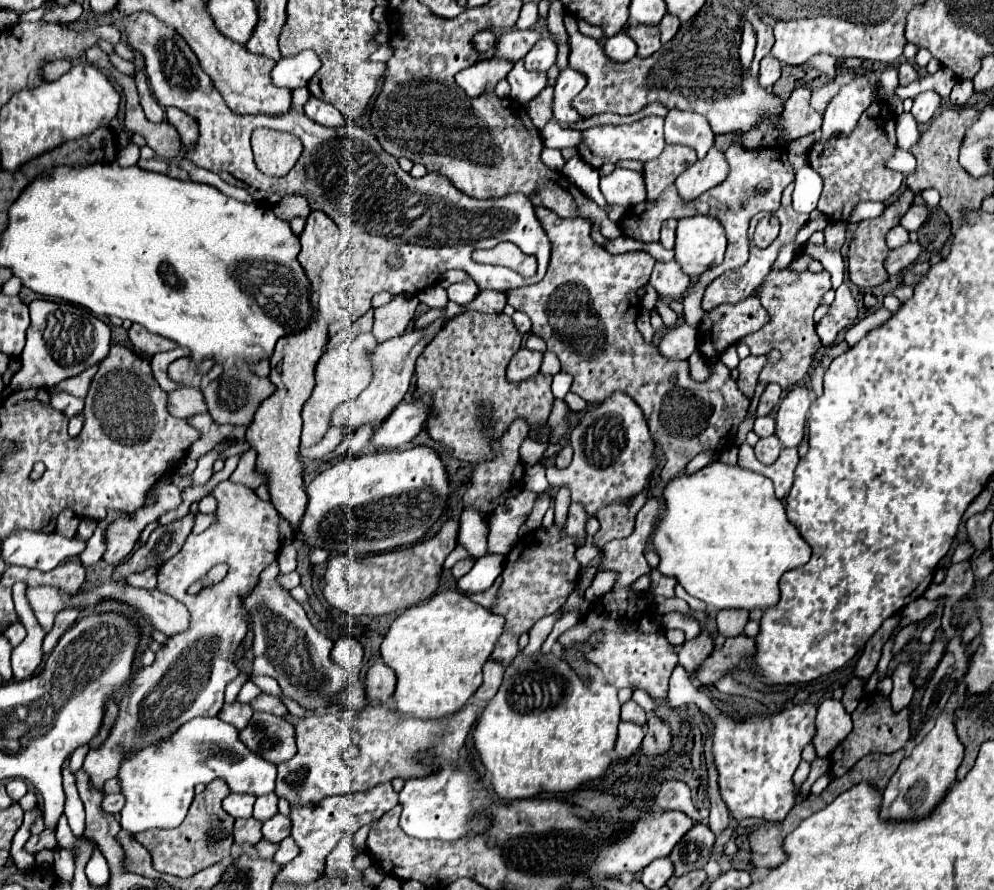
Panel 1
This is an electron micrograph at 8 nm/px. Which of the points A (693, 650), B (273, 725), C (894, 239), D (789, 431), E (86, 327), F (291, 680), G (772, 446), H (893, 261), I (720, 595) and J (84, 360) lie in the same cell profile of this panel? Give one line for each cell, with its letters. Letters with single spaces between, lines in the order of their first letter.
A
B
C
D
E J
F
G
H
I

